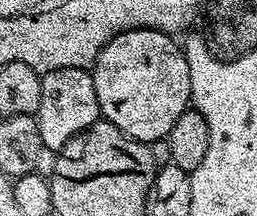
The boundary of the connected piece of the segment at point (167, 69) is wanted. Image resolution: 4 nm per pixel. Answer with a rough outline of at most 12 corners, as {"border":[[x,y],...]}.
{"border":[[134,26],[91,65],[101,116],[141,144],[191,104],[182,45]]}

